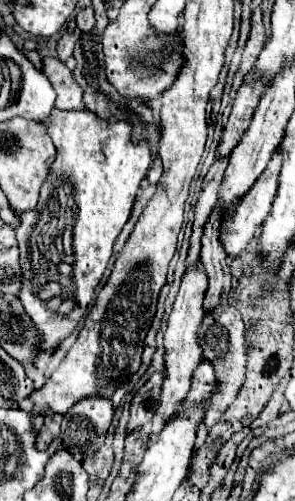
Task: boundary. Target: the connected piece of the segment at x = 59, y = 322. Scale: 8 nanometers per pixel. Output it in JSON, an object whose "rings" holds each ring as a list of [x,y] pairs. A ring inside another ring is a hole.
{"rings":[[[53,109],[43,121],[47,133],[57,149],[57,161],[51,165],[51,175],[41,187],[39,203],[35,209],[19,215],[17,243],[19,243],[19,263],[23,267],[23,289],[19,299],[27,309],[27,315],[43,335],[41,353],[53,353],[79,325],[81,317],[91,303],[93,289],[101,281],[101,275],[111,257],[113,243],[121,233],[121,227],[131,215],[131,205],[139,191],[139,183],[145,177],[153,157],[147,139],[133,141],[133,127],[125,121],[105,121],[93,111],[59,111]],[[67,231],[71,231],[71,247],[67,249]],[[71,257],[74,263],[63,263],[61,259]]]}

